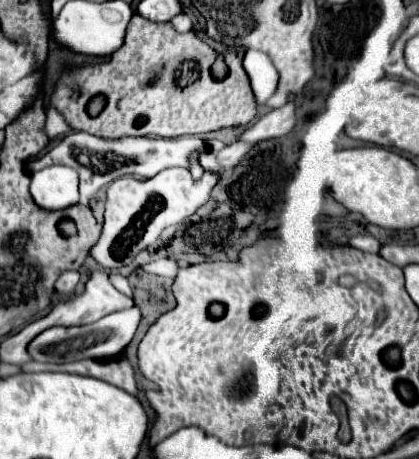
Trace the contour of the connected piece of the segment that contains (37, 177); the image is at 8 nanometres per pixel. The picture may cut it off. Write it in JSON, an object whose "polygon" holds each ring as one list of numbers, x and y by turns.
{"polygon":[[53,165,31,175,31,197,47,211,67,209,79,203,77,185,79,179,75,169]]}

